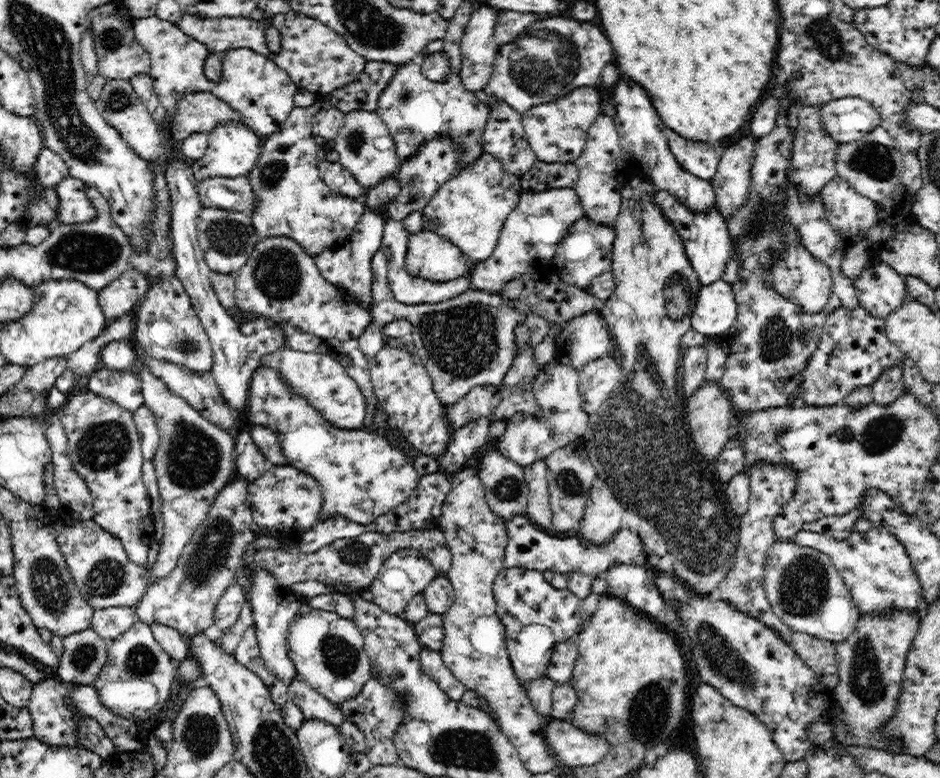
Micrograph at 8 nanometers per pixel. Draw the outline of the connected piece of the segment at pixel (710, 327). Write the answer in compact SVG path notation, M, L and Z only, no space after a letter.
M722 279L702 286L690 314L692 330L708 338L724 334L738 316L738 303L733 286Z

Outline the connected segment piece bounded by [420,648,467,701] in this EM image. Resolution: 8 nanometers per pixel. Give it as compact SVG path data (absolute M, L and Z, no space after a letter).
M424 648L420 654L420 664L425 675L438 683L450 698L460 701L467 688L450 672L438 651Z

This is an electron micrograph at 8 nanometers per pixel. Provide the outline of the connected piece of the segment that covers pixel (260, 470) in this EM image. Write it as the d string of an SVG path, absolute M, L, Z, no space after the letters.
M245 431L238 434L235 439L236 476L251 482L255 478L260 478L269 466L271 464L268 464L266 457L256 446L251 434Z

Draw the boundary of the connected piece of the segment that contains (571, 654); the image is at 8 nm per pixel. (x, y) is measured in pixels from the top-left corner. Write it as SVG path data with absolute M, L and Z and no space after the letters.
M568 640L557 643L551 654L545 676L558 683L570 682L573 670L578 660L578 647L576 642Z

